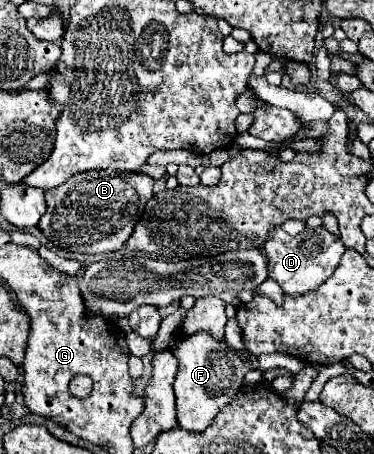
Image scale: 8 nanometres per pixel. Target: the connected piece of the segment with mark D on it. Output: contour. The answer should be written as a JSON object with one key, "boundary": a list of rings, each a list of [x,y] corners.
{"boundary":[[[323,225],[317,229],[305,227],[299,235],[289,235],[281,227],[273,227],[267,235],[267,241],[263,245],[265,255],[269,259],[269,277],[275,279],[285,293],[289,295],[301,295],[309,289],[317,289],[321,281],[333,275],[335,265],[339,263],[343,255],[343,241],[339,235],[333,235]]]}

